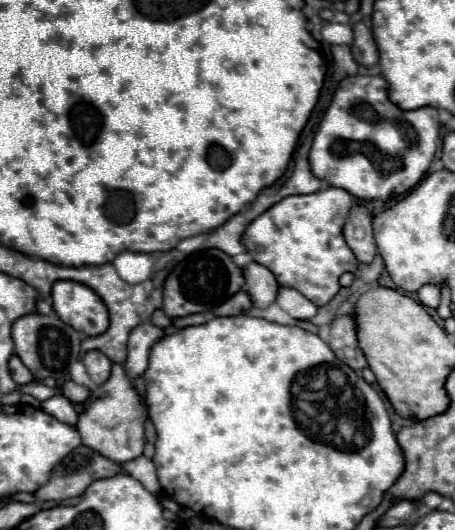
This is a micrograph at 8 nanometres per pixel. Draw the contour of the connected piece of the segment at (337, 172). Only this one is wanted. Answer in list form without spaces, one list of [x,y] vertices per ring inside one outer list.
[[[357,74],[339,82],[317,128],[309,150],[309,164],[311,172],[329,186],[343,188],[359,200],[389,202],[391,198],[409,192],[425,178],[437,152],[437,142],[439,118],[435,108],[405,112],[389,100],[383,76]]]

